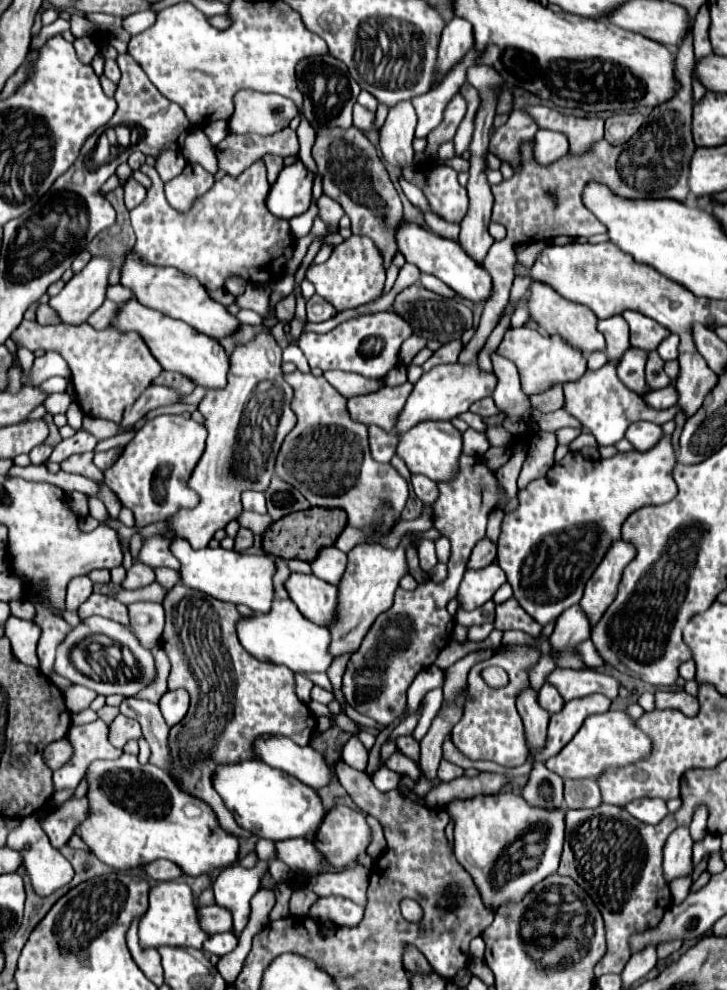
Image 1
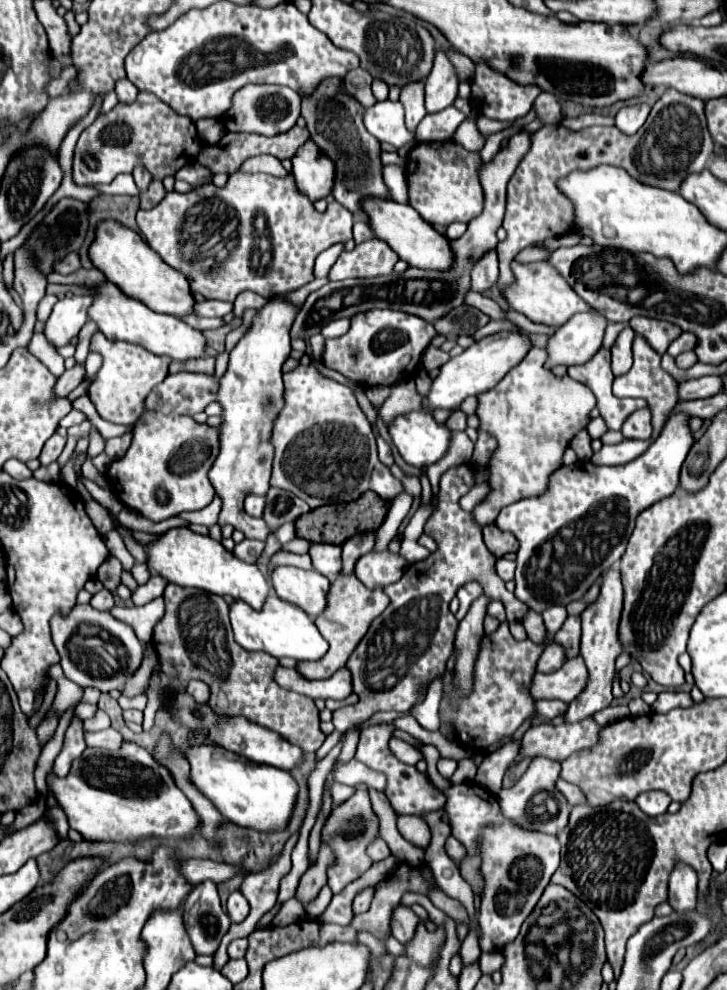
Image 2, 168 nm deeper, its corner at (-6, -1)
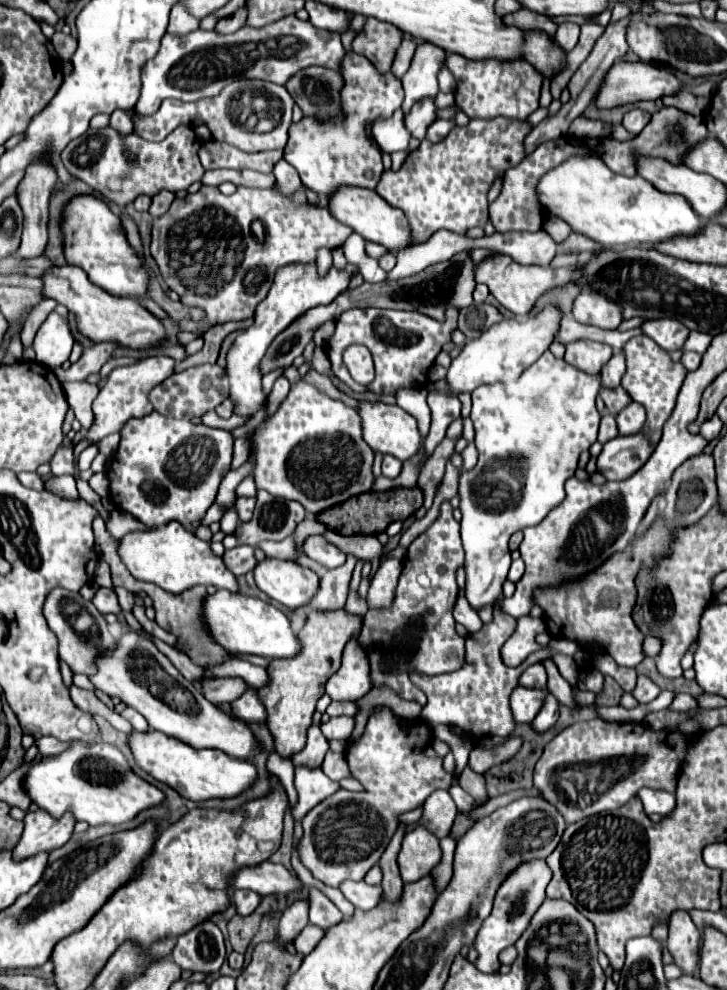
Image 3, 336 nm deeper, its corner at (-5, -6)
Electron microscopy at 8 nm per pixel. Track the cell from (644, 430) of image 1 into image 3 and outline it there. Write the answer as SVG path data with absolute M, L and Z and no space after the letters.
M632 402L630 408L624 408L616 416L616 422L618 422L618 432L622 436L632 436L632 434L642 430L642 426L646 422L646 412L644 412L644 408L640 404Z

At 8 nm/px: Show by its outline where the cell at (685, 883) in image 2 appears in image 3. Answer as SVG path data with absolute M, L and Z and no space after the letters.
M674 910L668 924L666 946L674 956L676 966L680 966L684 974L692 974L698 964L698 940L700 932L694 926L690 914L686 910Z

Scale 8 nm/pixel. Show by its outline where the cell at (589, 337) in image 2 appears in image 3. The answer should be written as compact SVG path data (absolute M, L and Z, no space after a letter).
M580 292L580 296L574 302L572 316L580 324L592 324L602 330L616 330L622 322L622 310L604 296L586 296L586 292Z

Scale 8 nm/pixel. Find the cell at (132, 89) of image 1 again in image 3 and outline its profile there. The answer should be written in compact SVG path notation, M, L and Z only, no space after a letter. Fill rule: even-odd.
M106 126L102 130L90 128L78 140L72 140L62 152L62 162L70 174L78 176L112 202L126 206L132 204L140 194L154 196L160 190L178 192L198 182L204 174L204 168L198 160L198 150L200 142L190 126L178 126L162 142L148 142L136 132L130 136L118 136L118 130ZM126 150L134 154L134 160L126 160Z

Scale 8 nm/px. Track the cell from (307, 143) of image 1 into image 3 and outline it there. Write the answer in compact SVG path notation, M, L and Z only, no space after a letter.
M294 14L262 28L244 26L234 34L202 28L188 34L166 32L158 54L142 66L142 90L134 110L148 116L154 114L166 98L182 102L212 98L236 80L268 80L284 86L296 72L310 66L340 70L344 56L346 50L342 48L340 36L334 36L334 32L318 32L312 24L298 20Z

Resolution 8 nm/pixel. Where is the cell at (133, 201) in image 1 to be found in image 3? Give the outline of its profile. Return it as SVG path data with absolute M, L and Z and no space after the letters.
M158 192L158 194L152 198L152 204L150 204L150 208L148 208L150 216L152 216L152 218L162 216L162 214L168 210L168 206L172 204L172 200L174 200L174 192Z

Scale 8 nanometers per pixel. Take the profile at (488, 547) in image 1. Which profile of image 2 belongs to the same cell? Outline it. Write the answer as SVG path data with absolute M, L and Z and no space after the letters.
M487 525L483 529L483 537L485 537L485 545L489 547L489 551L495 557L503 557L505 553L513 553L519 547L515 535L511 535L509 531L499 531L499 527L495 527L495 525Z

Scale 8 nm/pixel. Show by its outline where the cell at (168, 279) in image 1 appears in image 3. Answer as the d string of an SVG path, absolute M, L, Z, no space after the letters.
M94 196L74 198L66 208L62 228L64 228L64 254L68 264L80 266L88 274L90 282L102 286L114 296L132 300L148 298L150 274L144 268L138 252L130 246L120 218L102 200Z

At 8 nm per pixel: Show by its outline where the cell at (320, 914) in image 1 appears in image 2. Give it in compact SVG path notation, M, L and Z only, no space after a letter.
M367 887L367 889L359 891L357 897L353 899L353 913L355 913L355 915L357 915L357 913L365 913L365 911L369 909L369 905L371 905L373 895L375 895L375 887Z

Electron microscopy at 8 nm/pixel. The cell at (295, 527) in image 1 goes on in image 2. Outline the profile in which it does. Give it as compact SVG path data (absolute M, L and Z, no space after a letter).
M367 491L357 501L341 503L341 505L323 505L319 509L309 511L307 515L301 515L295 521L295 525L297 525L297 537L303 537L303 539L307 539L311 543L343 545L351 535L379 529L379 525L383 523L387 511L389 511L389 503L385 499L381 499L379 495Z

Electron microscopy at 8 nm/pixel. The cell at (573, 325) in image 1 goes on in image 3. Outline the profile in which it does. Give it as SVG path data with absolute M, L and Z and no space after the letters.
M496 254L492 258L486 258L476 268L476 282L482 282L490 288L490 294L508 308L518 318L528 318L532 312L532 306L536 306L538 298L544 296L548 290L564 286L570 282L570 272L574 268L552 268L552 266L524 266L514 262L506 254Z

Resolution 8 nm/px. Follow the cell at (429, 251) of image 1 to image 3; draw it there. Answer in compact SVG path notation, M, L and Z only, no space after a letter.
M338 188L338 192L334 192L334 196L330 196L330 210L334 210L334 216L338 216L338 220L342 220L342 224L350 226L364 240L376 242L394 254L416 244L414 234L410 230L410 222L406 220L404 212L386 204L386 200L382 200L382 196L376 190Z

